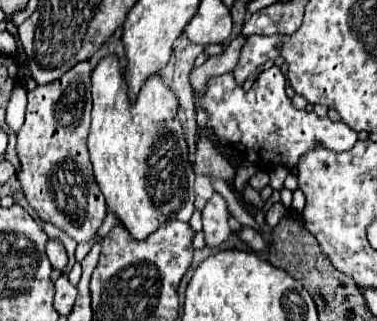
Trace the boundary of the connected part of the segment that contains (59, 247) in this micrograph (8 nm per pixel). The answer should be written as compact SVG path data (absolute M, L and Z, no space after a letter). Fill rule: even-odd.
M51 238L51 240L47 240L47 246L45 246L45 252L47 252L47 258L49 258L51 266L63 272L65 264L67 264L67 252L65 252L63 244L61 244L59 240L53 240L53 238Z

